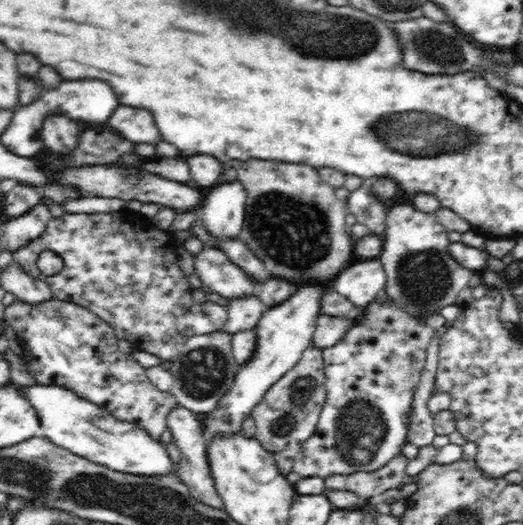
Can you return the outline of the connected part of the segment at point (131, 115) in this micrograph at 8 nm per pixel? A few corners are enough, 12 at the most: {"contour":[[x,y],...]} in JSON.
{"contour":[[118,105],[106,122],[135,144],[162,141],[151,113]]}

